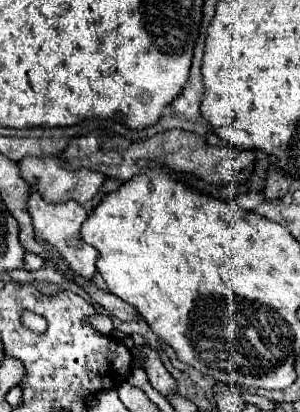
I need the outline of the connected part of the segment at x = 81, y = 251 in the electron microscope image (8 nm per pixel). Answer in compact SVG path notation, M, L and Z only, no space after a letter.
M29 184L27 210L33 218L35 240L39 244L49 244L59 254L59 260L65 262L69 272L73 272L75 276L81 276L85 280L91 280L95 274L95 262L97 262L99 252L81 240L81 224L87 218L87 210L81 204L77 204L75 200L67 200L61 204L49 204L49 202L41 200L41 194L35 190L35 184Z

